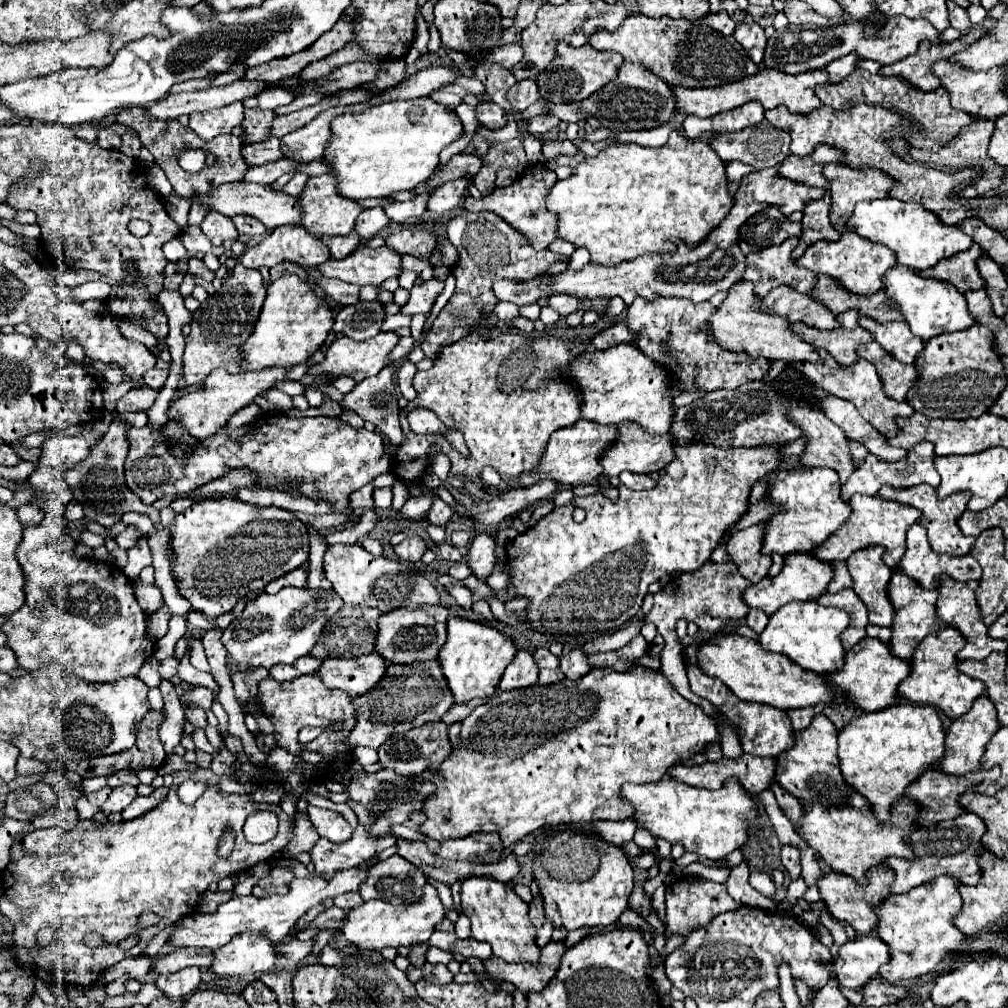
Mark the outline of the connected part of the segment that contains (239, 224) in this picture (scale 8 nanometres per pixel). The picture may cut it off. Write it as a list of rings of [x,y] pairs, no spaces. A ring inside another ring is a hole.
[[[235,215],[233,217],[235,221],[235,227],[239,233],[245,233],[249,237],[265,237],[269,233],[269,229],[259,221],[259,219],[253,219],[251,215]]]

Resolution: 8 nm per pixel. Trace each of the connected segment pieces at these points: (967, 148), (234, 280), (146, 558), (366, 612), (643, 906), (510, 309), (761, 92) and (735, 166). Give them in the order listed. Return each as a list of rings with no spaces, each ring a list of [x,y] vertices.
[[[981,119],[979,123],[971,123],[969,127],[965,127],[965,129],[957,135],[957,139],[949,141],[939,153],[929,153],[929,151],[921,151],[921,149],[911,149],[911,157],[913,157],[915,161],[925,161],[925,163],[931,163],[931,165],[953,165],[955,169],[971,167],[971,169],[981,171],[979,183],[975,183],[973,187],[965,189],[965,193],[961,193],[961,197],[979,197],[979,195],[987,193],[987,191],[997,183],[997,179],[1001,181],[1003,175],[1005,175],[1005,167],[999,165],[999,163],[993,163],[993,159],[989,159],[989,155],[987,155],[989,137],[991,137],[991,133],[993,133],[993,127],[995,127],[993,121]]]
[[[237,265],[233,269],[231,279],[223,281],[221,289],[201,303],[201,307],[193,313],[191,333],[185,341],[183,377],[187,385],[203,383],[205,375],[209,375],[209,371],[217,367],[223,367],[229,373],[239,373],[243,369],[245,357],[243,357],[241,345],[253,333],[263,301],[265,301],[265,285],[263,285],[261,273],[253,269],[245,269],[243,265]]]
[[[141,535],[135,541],[135,545],[131,549],[127,549],[127,555],[129,555],[129,561],[127,561],[127,567],[123,569],[123,573],[129,579],[135,579],[141,573],[143,567],[153,563],[153,553],[151,553],[151,547],[149,547],[149,537]]]
[[[341,607],[341,611],[329,619],[321,639],[315,643],[311,655],[329,657],[359,657],[375,651],[377,619],[381,611],[373,607]]]
[[[635,887],[635,889],[633,889],[633,893],[631,893],[631,897],[629,897],[629,907],[631,907],[633,911],[639,911],[643,917],[647,915],[647,911],[649,911],[649,901],[645,899],[643,887]]]
[[[499,301],[499,305],[493,309],[493,313],[495,313],[501,321],[505,321],[505,323],[509,323],[513,317],[519,315],[519,311],[517,311],[517,307],[515,307],[513,303],[501,303],[501,301]]]
[[[763,67],[755,75],[749,75],[741,81],[727,83],[721,87],[705,87],[705,89],[685,89],[685,87],[673,87],[675,99],[677,99],[677,111],[683,111],[687,115],[697,115],[697,117],[713,117],[721,111],[735,109],[747,101],[761,101],[765,109],[773,109],[777,105],[785,105],[789,111],[799,113],[799,115],[809,115],[811,111],[821,107],[821,101],[815,95],[817,85],[827,85],[829,83],[829,73],[825,69],[821,71],[805,71],[797,75],[785,75],[783,71],[773,71],[771,67]]]
[[[739,161],[727,163],[726,175],[729,181],[729,193],[734,196],[740,185],[741,179],[754,171],[755,169],[752,166],[746,165]]]

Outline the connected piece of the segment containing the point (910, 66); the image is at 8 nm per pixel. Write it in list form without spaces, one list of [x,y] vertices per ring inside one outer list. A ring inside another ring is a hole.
[[[971,27],[967,33],[963,33],[957,41],[951,43],[941,43],[941,45],[929,45],[929,43],[921,43],[917,55],[911,55],[907,59],[901,59],[893,65],[887,65],[881,69],[881,75],[901,75],[907,81],[911,81],[915,87],[923,89],[923,91],[933,91],[941,87],[941,81],[937,79],[937,75],[933,75],[933,63],[939,59],[949,59],[955,53],[963,51],[965,47],[973,45],[977,39],[981,39],[981,35],[989,35],[985,29],[979,27]]]

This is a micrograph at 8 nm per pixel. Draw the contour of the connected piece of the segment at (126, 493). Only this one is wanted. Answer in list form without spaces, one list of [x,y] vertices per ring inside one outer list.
[[[113,419],[109,431],[103,435],[103,439],[95,447],[91,447],[89,455],[63,473],[63,479],[69,483],[75,501],[81,503],[85,517],[101,523],[107,529],[115,525],[117,521],[121,521],[123,513],[129,513],[129,511],[145,513],[145,503],[141,503],[141,499],[137,499],[137,495],[133,495],[133,491],[125,487],[123,463],[129,451],[129,441],[125,437],[125,431],[127,431],[127,425],[123,425],[119,419]]]

